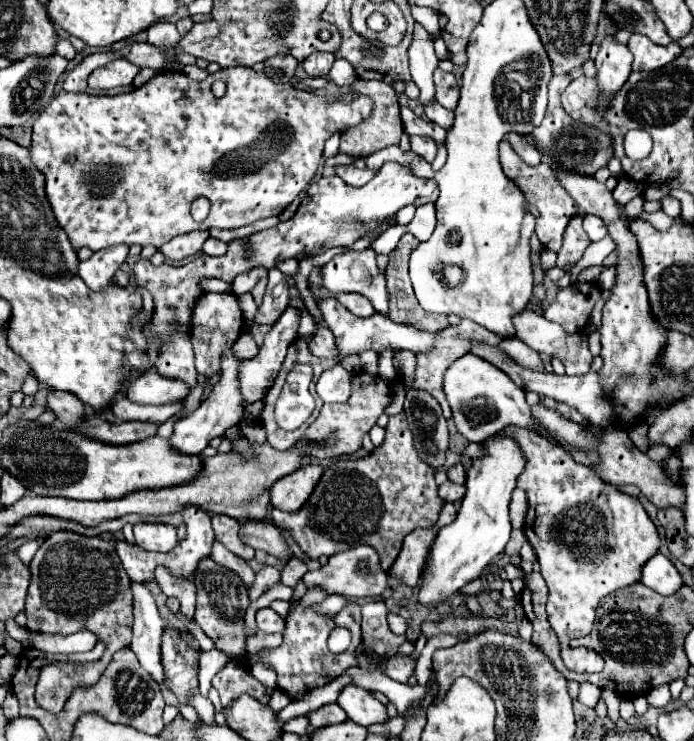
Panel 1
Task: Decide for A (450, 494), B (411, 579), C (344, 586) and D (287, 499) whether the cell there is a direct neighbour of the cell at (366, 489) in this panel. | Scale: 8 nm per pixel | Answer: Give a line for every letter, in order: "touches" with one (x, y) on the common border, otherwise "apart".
A: touches (440, 496)
B: touches (403, 540)
C: touches (364, 544)
D: touches (304, 501)

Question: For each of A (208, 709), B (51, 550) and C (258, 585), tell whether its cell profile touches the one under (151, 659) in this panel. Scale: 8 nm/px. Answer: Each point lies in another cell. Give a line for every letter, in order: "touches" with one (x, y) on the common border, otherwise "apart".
A: touches (196, 712)
B: touches (131, 611)
C: apart

